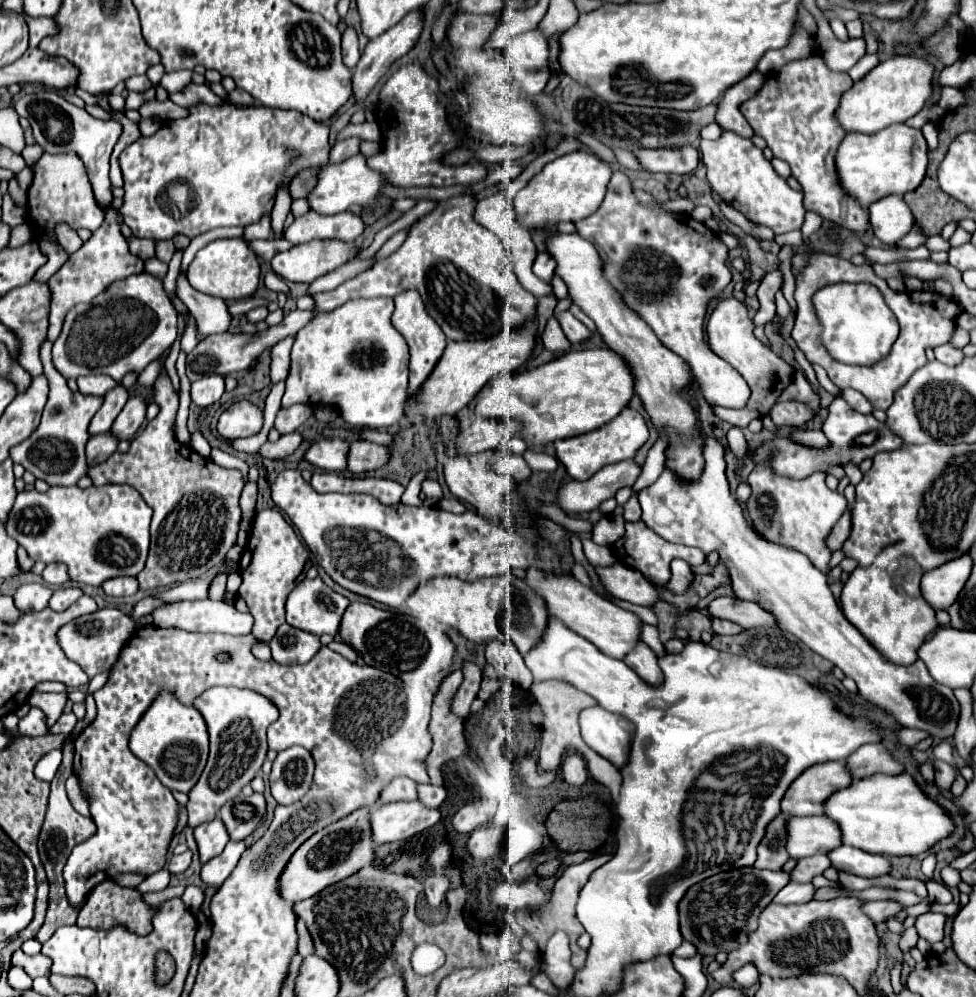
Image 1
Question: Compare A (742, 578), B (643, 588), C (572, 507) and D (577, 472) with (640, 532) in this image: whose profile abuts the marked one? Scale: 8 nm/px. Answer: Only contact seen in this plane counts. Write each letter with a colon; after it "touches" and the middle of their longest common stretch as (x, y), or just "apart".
A: touches (672, 541)
B: touches (638, 571)
C: apart
D: apart

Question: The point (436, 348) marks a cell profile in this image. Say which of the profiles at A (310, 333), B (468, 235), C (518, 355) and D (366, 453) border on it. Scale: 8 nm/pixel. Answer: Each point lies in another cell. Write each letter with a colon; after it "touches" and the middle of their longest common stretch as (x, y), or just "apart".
A: touches (404, 341)
B: touches (425, 308)
C: touches (431, 370)
D: apart

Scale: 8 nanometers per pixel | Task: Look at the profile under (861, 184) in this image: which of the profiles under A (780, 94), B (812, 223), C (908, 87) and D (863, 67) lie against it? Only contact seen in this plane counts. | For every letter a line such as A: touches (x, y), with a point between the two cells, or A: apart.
A: touches (840, 184)
B: apart
C: touches (877, 131)
D: apart

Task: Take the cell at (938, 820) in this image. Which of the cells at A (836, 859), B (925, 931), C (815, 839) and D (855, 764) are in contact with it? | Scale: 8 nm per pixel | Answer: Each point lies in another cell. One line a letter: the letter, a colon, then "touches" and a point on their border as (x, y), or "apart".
A: touches (864, 851)
B: apart
C: touches (837, 826)
D: touches (876, 774)

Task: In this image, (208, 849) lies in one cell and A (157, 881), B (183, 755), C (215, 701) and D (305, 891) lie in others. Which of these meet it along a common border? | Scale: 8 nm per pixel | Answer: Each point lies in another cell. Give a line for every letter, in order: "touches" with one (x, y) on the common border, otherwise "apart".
A: apart
B: apart
C: touches (206, 821)
D: apart

